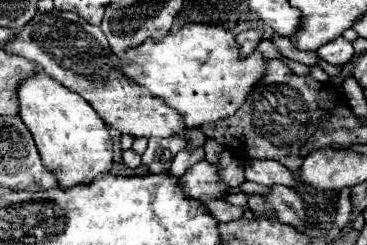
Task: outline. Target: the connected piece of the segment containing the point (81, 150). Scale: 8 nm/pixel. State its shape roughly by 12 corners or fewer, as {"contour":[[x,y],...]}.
{"contour":[[46,73],[18,89],[20,117],[58,187],[112,169],[112,137]]}

